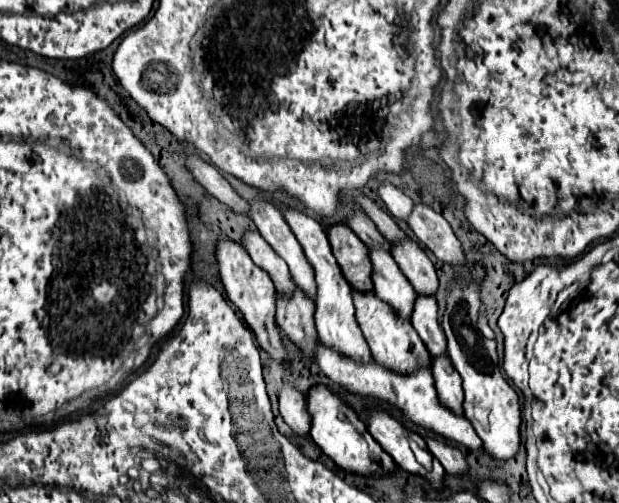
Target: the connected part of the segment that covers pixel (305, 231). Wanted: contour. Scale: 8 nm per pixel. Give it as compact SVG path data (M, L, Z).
M287 207L283 211L283 217L287 221L287 225L291 227L295 239L299 241L299 245L303 247L305 257L309 259L309 263L315 269L315 281L317 281L317 295L315 295L315 327L317 327L317 335L319 339L331 347L337 349L339 353L351 357L351 359L359 359L359 361L369 361L371 359L371 351L361 335L361 329L357 327L355 315L353 315L353 299L351 299L351 285L349 281L343 277L341 267L337 265L333 253L331 253L331 245L327 241L327 235L321 227L319 221L315 221L311 215L299 211L297 207Z

